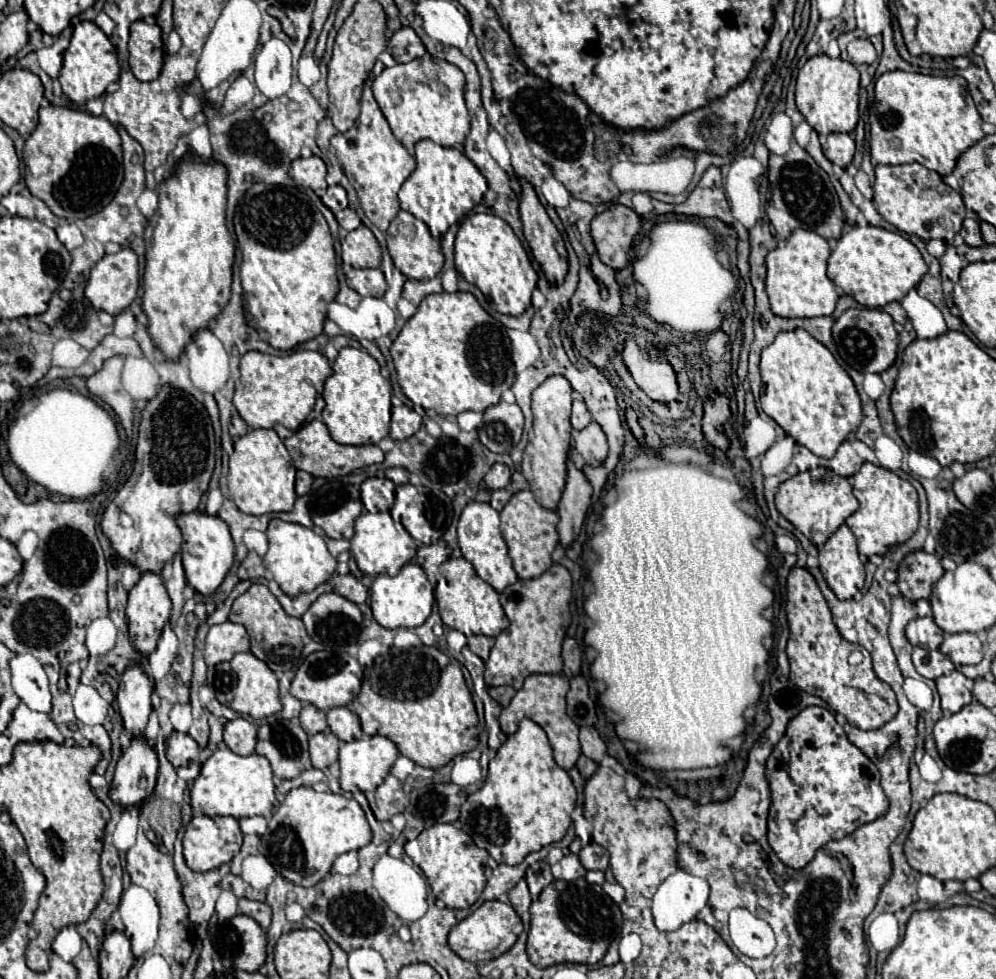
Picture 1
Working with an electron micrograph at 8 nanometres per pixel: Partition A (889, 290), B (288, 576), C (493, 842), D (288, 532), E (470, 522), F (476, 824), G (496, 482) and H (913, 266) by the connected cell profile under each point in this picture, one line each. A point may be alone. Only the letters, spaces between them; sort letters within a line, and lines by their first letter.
A H
B D
C F
E
G

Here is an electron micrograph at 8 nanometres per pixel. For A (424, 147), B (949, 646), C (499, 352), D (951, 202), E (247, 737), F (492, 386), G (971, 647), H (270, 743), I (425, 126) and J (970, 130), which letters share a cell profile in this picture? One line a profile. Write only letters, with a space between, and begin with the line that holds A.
A
B G
C F
D
E
H
I
J

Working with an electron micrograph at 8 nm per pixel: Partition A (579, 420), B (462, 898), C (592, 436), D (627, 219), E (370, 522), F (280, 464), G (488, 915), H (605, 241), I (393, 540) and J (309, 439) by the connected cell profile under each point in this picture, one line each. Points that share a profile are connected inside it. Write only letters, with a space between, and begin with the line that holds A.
A
B
C
D H
E I
F
G
J

